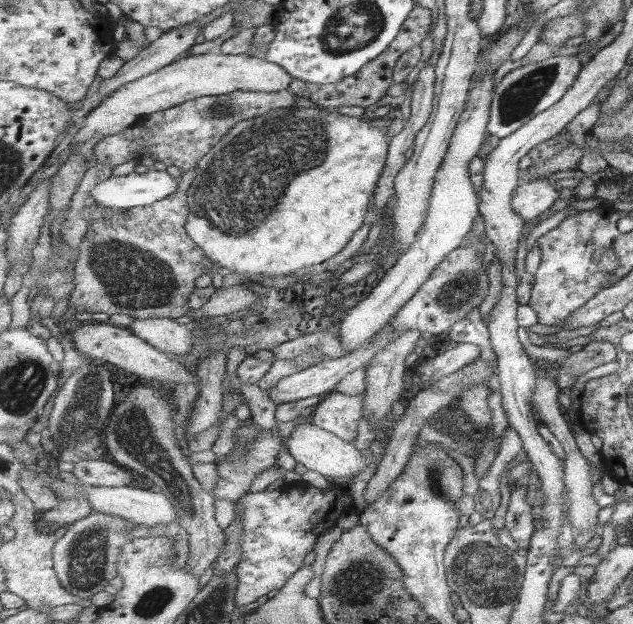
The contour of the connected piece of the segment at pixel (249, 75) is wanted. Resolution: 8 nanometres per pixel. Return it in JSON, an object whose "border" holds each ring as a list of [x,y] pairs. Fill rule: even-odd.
{"border":[[[217,51],[200,55],[184,56],[183,59],[130,82],[106,97],[96,108],[85,114],[85,124],[70,142],[70,152],[96,135],[113,136],[134,124],[143,116],[160,110],[168,110],[179,104],[207,96],[227,95],[236,90],[250,92],[280,92],[290,89],[295,79],[278,64],[266,61],[261,56],[250,57],[246,53],[238,56]]]}

